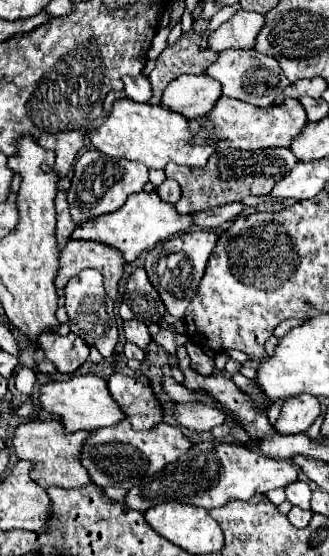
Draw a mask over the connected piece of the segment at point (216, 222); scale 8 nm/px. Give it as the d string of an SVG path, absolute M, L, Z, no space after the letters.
M233 202L221 208L211 208L209 212L193 212L193 220L197 228L217 228L221 224L225 224L227 220L237 218L241 212L245 210L243 202Z

